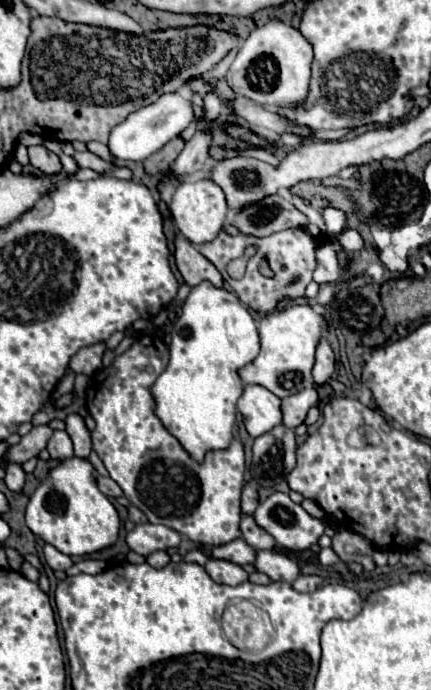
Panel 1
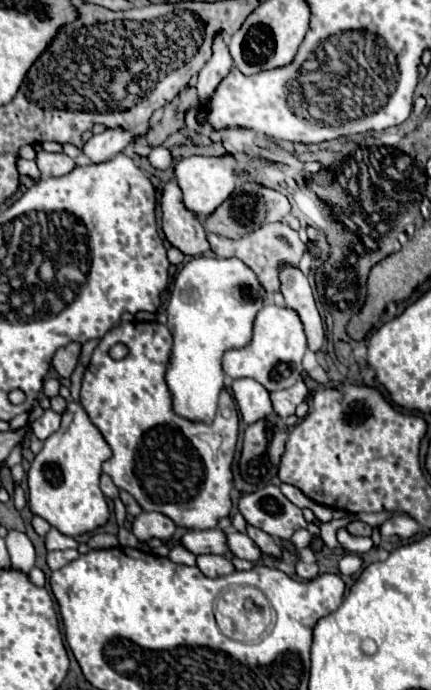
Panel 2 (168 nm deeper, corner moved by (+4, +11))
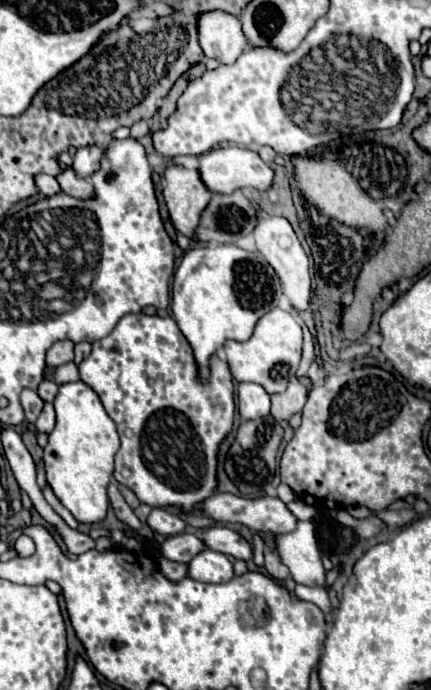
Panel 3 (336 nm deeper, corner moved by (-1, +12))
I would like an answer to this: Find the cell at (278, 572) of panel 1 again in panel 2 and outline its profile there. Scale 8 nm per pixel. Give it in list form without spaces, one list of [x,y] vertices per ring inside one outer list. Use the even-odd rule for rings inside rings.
[[[238,531],[230,533],[228,545],[230,545],[230,551],[240,559],[246,559],[246,561],[252,561],[252,563],[258,563],[262,559],[260,547],[254,545],[254,541],[246,533],[238,533]]]

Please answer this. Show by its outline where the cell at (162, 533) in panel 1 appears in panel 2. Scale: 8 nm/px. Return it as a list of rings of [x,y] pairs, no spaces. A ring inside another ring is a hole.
[[[140,513],[132,523],[132,533],[138,541],[150,541],[150,539],[170,539],[176,531],[174,521],[170,521],[162,513]]]

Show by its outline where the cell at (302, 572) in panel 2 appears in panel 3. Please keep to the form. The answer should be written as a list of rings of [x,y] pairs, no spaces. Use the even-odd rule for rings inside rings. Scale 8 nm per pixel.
[[[297,522],[293,532],[275,536],[275,552],[289,568],[291,578],[303,586],[325,584],[325,568],[317,546],[313,522]]]

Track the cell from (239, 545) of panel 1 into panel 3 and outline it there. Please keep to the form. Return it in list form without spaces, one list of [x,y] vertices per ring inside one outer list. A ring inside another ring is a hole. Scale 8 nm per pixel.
[[[177,534],[177,536],[169,536],[161,546],[159,552],[163,558],[173,560],[173,562],[181,562],[187,564],[195,554],[199,554],[205,548],[205,544],[193,536],[193,534]]]

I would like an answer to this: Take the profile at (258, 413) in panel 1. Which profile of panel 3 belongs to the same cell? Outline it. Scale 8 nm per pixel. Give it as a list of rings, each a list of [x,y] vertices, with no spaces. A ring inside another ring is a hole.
[[[239,384],[237,388],[237,410],[241,420],[263,418],[271,410],[269,394],[259,384]]]

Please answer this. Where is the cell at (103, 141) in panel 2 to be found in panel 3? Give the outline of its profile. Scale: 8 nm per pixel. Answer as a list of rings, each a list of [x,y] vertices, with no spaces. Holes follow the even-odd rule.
[[[101,146],[79,148],[77,154],[73,156],[73,162],[71,162],[71,170],[75,172],[75,176],[77,178],[89,178],[93,172],[97,172],[101,154],[103,154]]]

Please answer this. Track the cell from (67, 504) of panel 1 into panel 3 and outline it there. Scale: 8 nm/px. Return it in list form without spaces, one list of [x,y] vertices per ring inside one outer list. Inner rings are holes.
[[[83,380],[59,384],[53,404],[57,422],[43,452],[47,482],[79,522],[99,522],[109,508],[107,486],[113,476],[113,456],[119,450],[117,426],[105,412],[97,392]]]

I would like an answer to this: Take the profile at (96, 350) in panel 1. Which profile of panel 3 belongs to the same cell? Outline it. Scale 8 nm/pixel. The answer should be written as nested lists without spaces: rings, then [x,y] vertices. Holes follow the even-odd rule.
[[[59,340],[47,350],[45,364],[49,368],[57,368],[61,364],[67,364],[73,360],[73,342],[71,340]]]

